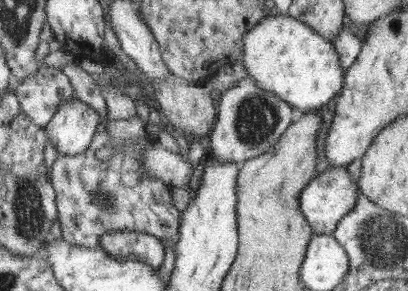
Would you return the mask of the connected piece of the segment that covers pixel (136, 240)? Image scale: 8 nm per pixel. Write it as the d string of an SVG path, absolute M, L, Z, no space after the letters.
M110 230L100 236L101 247L114 258L140 258L154 268L159 268L164 263L166 243L158 236L136 230Z

